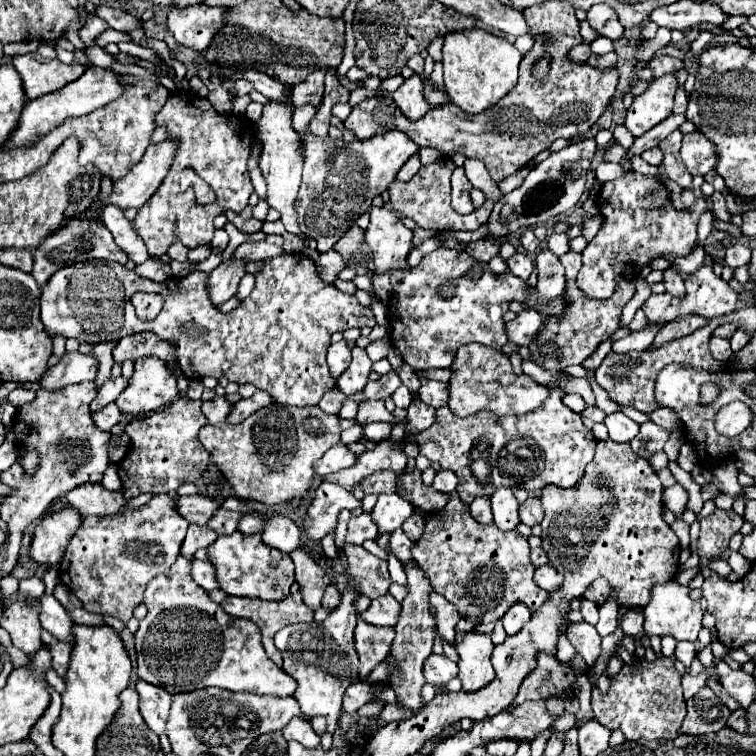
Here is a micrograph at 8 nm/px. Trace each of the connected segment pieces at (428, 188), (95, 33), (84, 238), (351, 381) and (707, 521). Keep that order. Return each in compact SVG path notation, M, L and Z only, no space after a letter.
M440 158L440 160L436 160L428 166L422 166L410 182L394 180L394 184L390 184L390 188L388 188L392 208L402 216L412 218L420 228L438 228L438 230L444 230L444 228L450 228L450 230L476 230L476 228L480 228L488 220L494 204L500 200L502 194L494 186L492 190L488 190L486 202L480 210L476 210L472 214L466 214L466 216L460 216L450 206L450 176L452 176L452 172L454 172L452 158Z
M88 14L88 20L86 20L84 28L80 30L80 38L86 46L92 46L94 38L98 38L106 28L108 28L108 24L102 18L98 18L94 14Z
M74 224L74 228L66 228L66 232L58 232L58 236L48 236L36 250L34 250L34 266L32 266L32 276L36 280L38 286L44 286L48 282L48 278L58 272L60 268L66 268L70 264L76 262L84 262L84 260L110 260L110 262L118 262L118 264L126 264L126 254L122 250L118 250L118 246L114 244L114 238L110 236L110 230L102 224L102 228L78 228L78 224Z
M354 346L352 348L352 362L348 366L348 370L338 378L338 388L346 394L346 396L352 396L356 392L362 392L362 388L366 386L368 382L368 374L370 374L370 358L366 354L364 348L358 348Z
M716 510L712 516L700 520L702 530L698 538L698 556L702 562L722 558L728 550L730 538L740 530L744 518L734 514L732 510Z

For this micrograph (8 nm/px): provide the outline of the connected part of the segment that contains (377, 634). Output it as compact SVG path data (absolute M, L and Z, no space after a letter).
M358 620L358 626L354 630L354 644L360 658L358 680L366 680L368 674L390 656L395 635L392 627L372 626L364 620Z

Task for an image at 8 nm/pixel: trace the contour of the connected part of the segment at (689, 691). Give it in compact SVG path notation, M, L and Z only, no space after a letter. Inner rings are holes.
M708 666L704 668L698 676L692 676L692 674L684 674L682 678L682 688L684 688L684 698L692 698L700 688L704 688L704 684L708 682L708 678L714 674L716 666Z

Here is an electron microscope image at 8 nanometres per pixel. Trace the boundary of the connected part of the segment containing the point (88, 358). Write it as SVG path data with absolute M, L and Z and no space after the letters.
M66 352L56 366L52 366L40 380L44 390L58 390L66 384L76 384L90 380L94 382L98 374L98 360L92 354Z

